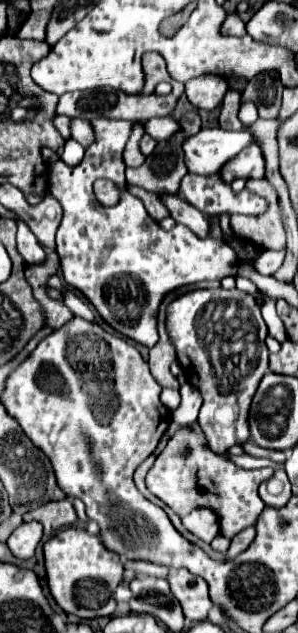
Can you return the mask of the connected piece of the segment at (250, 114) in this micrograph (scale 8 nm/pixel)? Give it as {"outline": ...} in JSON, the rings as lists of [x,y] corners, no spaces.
{"outline":[[[243,103],[241,105],[241,109],[239,109],[239,119],[241,119],[241,123],[243,125],[253,125],[255,121],[257,121],[257,111],[255,111],[255,107],[251,107],[251,103]]]}

